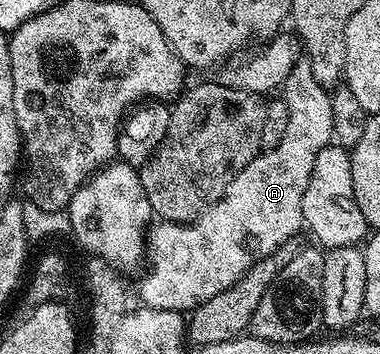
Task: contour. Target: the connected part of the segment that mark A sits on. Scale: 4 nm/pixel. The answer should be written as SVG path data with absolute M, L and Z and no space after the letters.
M303 55L295 67L291 67L291 75L287 75L283 86L283 99L287 103L287 131L279 147L266 149L251 159L251 163L231 179L231 187L227 187L224 195L203 215L184 225L161 221L148 230L147 261L150 265L137 285L140 304L144 308L192 311L211 299L211 295L227 291L227 287L234 285L252 265L269 257L283 243L294 240L297 232L302 232L303 191L307 191L319 151L333 141L331 93L323 88L319 79L315 79L308 57Z

